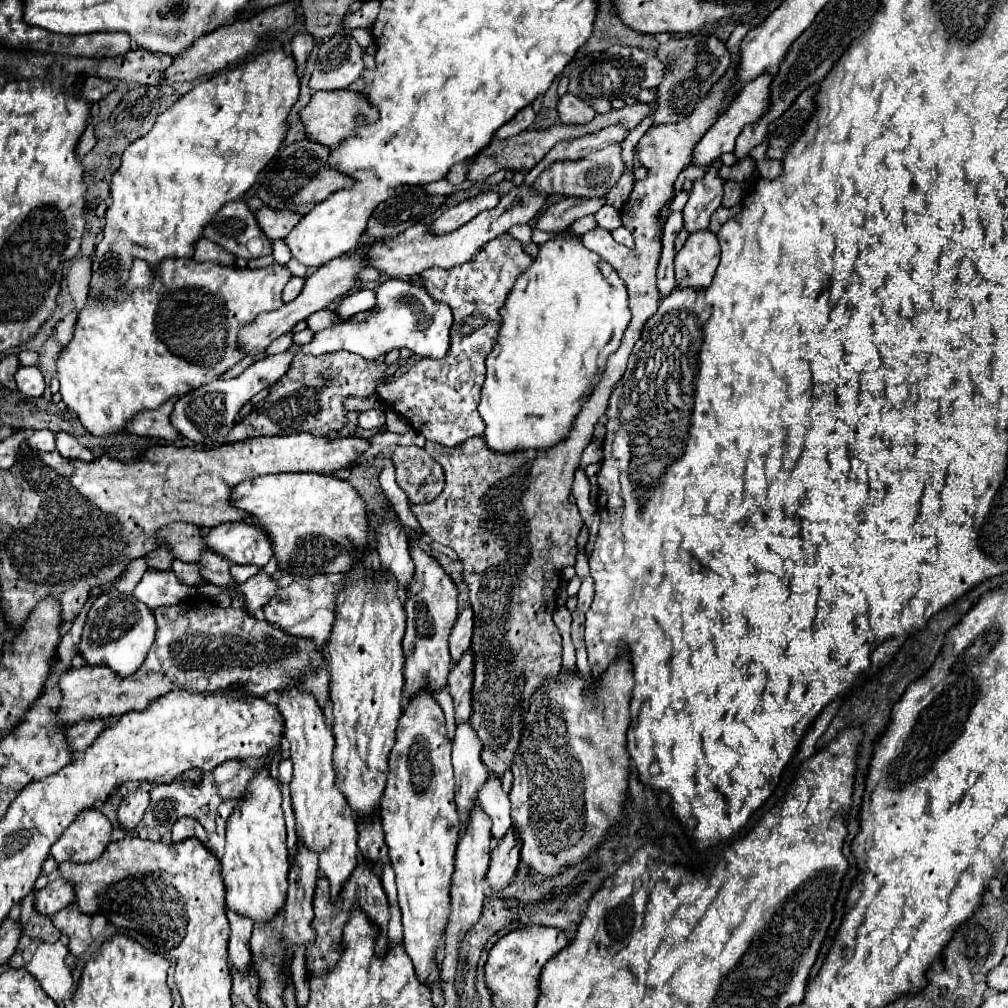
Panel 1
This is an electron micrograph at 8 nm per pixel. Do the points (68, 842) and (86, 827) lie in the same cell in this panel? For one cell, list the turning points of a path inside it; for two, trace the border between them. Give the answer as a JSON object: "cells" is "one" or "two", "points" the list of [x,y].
{"cells":"one","points":[[68,836]]}

